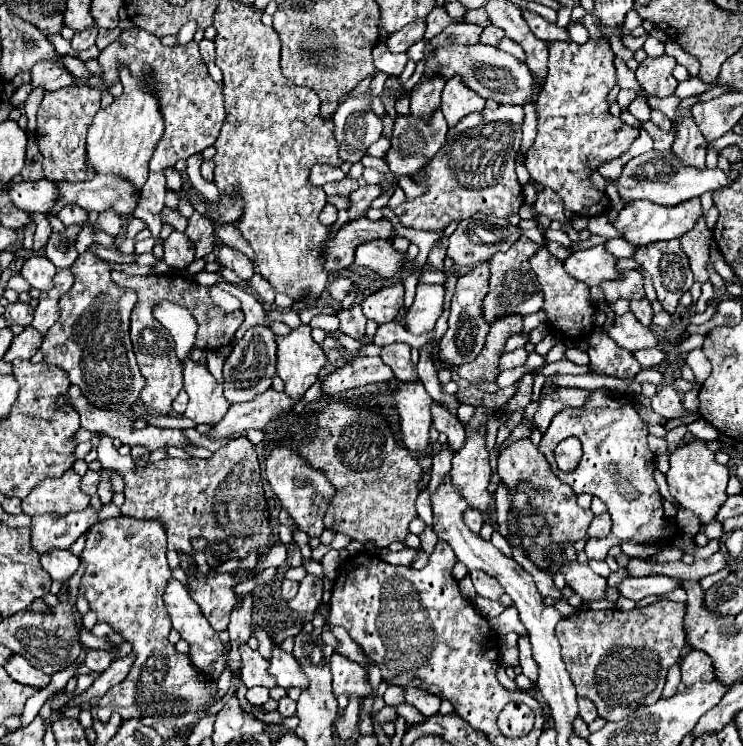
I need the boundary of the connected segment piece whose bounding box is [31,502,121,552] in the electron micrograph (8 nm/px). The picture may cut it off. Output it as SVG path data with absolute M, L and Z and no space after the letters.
M109 502L97 512L91 504L81 512L69 512L67 516L33 516L31 524L31 544L37 552L47 552L51 548L69 548L87 528L97 520L121 516L121 510Z

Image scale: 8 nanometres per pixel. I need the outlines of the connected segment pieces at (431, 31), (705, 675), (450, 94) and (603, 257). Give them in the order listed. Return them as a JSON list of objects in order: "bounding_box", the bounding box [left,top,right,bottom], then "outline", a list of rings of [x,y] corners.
[{"bounding_box":[424,7,452,41],"outline":[[[435,7],[426,17],[426,32],[424,38],[430,41],[433,37],[440,34],[449,24],[452,19],[447,14],[444,7]]]},{"bounding_box":[681,650,715,686],"outline":[[[691,650],[681,662],[681,678],[685,686],[691,686],[697,680],[713,680],[713,676],[715,676],[715,670],[713,670],[711,658],[707,658],[705,652]]]},{"bounding_box":[441,76,485,126],"outline":[[[459,76],[447,80],[441,94],[441,112],[449,126],[455,126],[463,116],[471,112],[481,112],[483,106],[485,100],[479,94],[471,92],[471,88],[467,88]]]},{"bounding_box":[563,246,621,286],"outline":[[[603,246],[573,252],[563,262],[563,268],[567,274],[585,282],[587,286],[595,286],[603,280],[613,280],[621,276],[621,272],[615,268],[615,256],[607,254]]]}]

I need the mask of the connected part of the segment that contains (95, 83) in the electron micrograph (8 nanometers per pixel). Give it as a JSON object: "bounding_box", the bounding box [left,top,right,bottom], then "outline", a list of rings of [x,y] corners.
{"bounding_box":[73,30,225,172],"outline":[[[125,30],[113,44],[101,50],[99,62],[103,70],[101,76],[99,74],[91,74],[87,78],[73,76],[73,84],[91,86],[101,92],[111,90],[119,82],[119,72],[125,66],[159,100],[161,116],[165,120],[165,132],[149,160],[149,168],[153,172],[171,168],[175,166],[177,160],[185,160],[197,152],[203,152],[207,146],[215,142],[215,136],[219,136],[219,130],[225,120],[221,84],[211,80],[195,40],[191,40],[185,46],[177,46],[177,44],[163,46],[157,36],[151,36],[145,30]]]}

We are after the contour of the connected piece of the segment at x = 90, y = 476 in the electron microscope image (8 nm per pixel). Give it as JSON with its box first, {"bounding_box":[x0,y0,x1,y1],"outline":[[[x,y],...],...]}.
{"bounding_box":[81,470,101,508],"outline":[[[87,470],[87,474],[83,476],[83,482],[81,482],[81,490],[91,496],[91,504],[97,508],[101,506],[101,500],[97,496],[99,482],[101,482],[101,472],[97,472],[97,470]]]}

